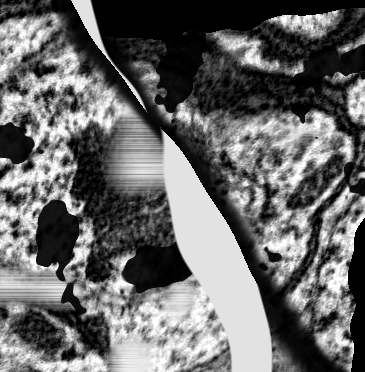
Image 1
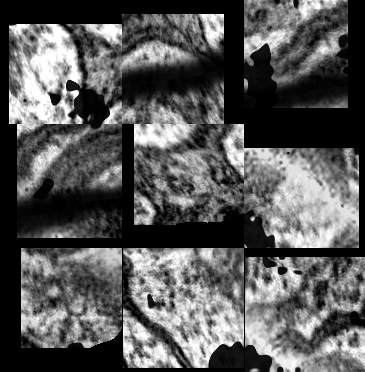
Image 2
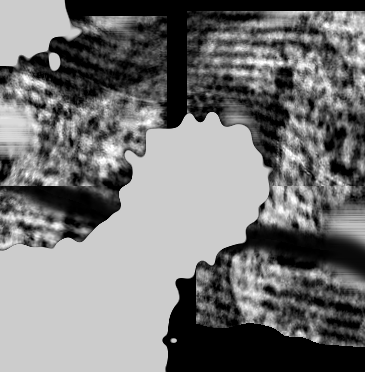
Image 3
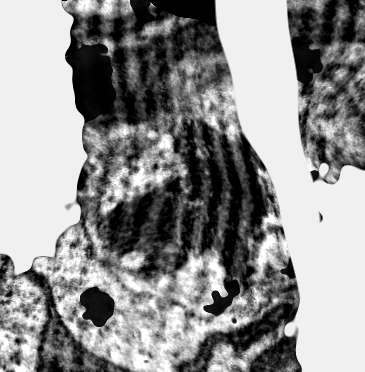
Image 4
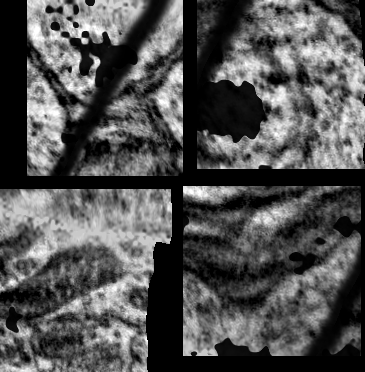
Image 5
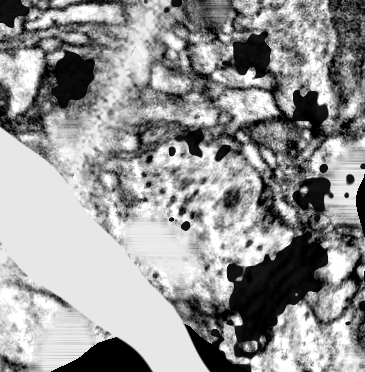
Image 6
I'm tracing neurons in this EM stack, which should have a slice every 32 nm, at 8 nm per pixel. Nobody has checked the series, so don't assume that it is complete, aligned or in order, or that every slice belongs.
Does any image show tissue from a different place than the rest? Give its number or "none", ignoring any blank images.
6

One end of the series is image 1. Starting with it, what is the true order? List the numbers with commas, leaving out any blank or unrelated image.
1, 4, 3, 2, 5

